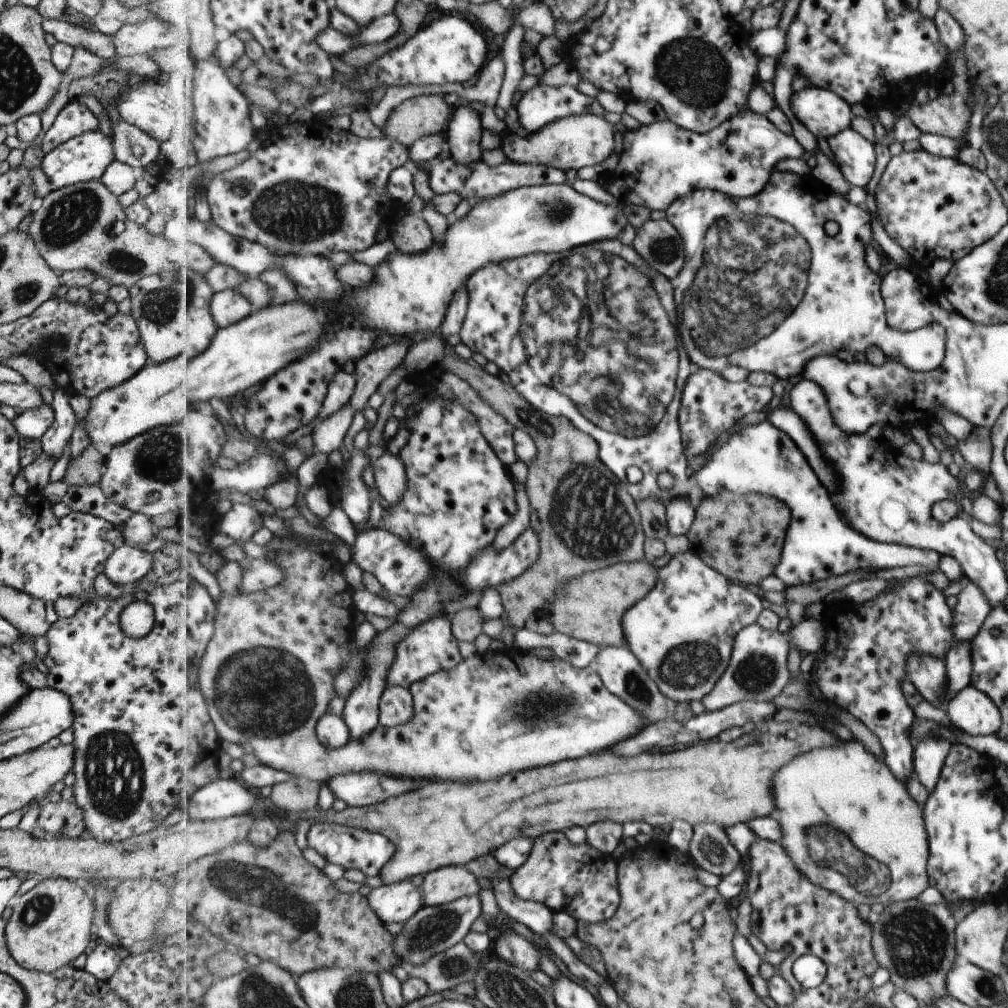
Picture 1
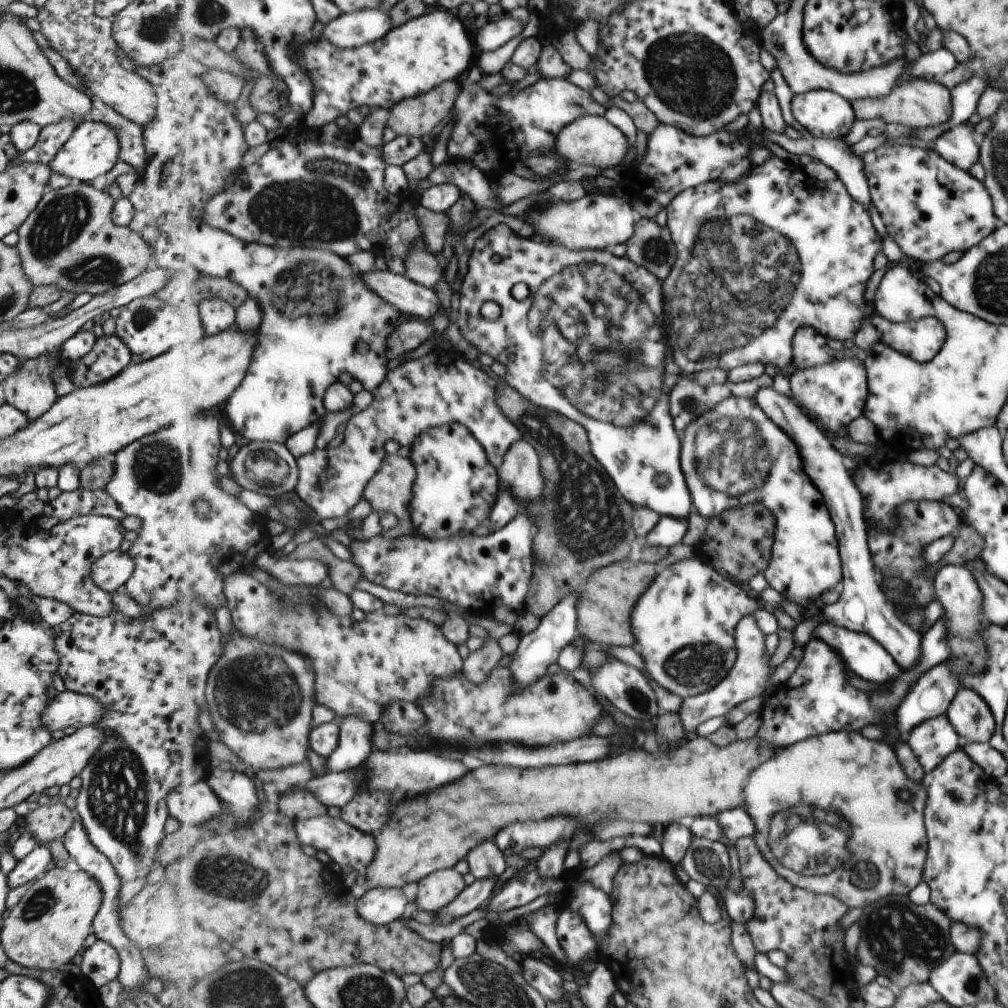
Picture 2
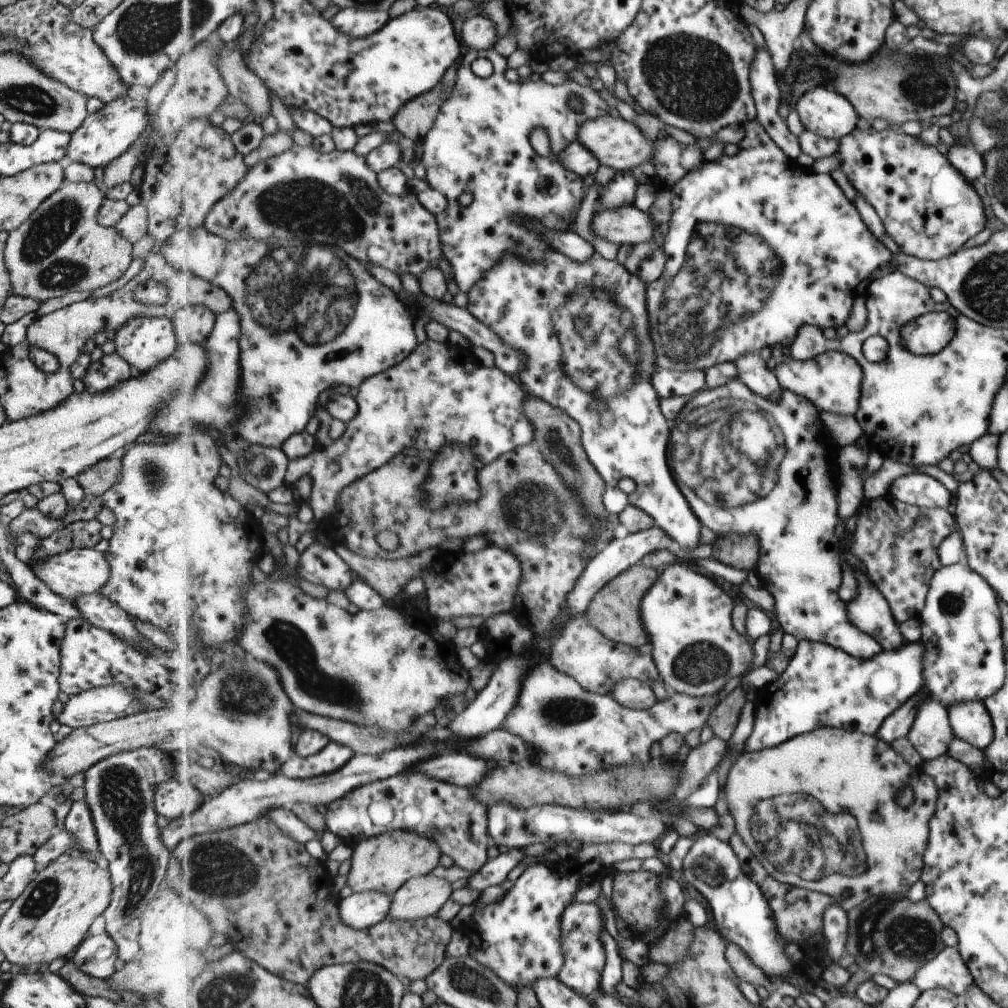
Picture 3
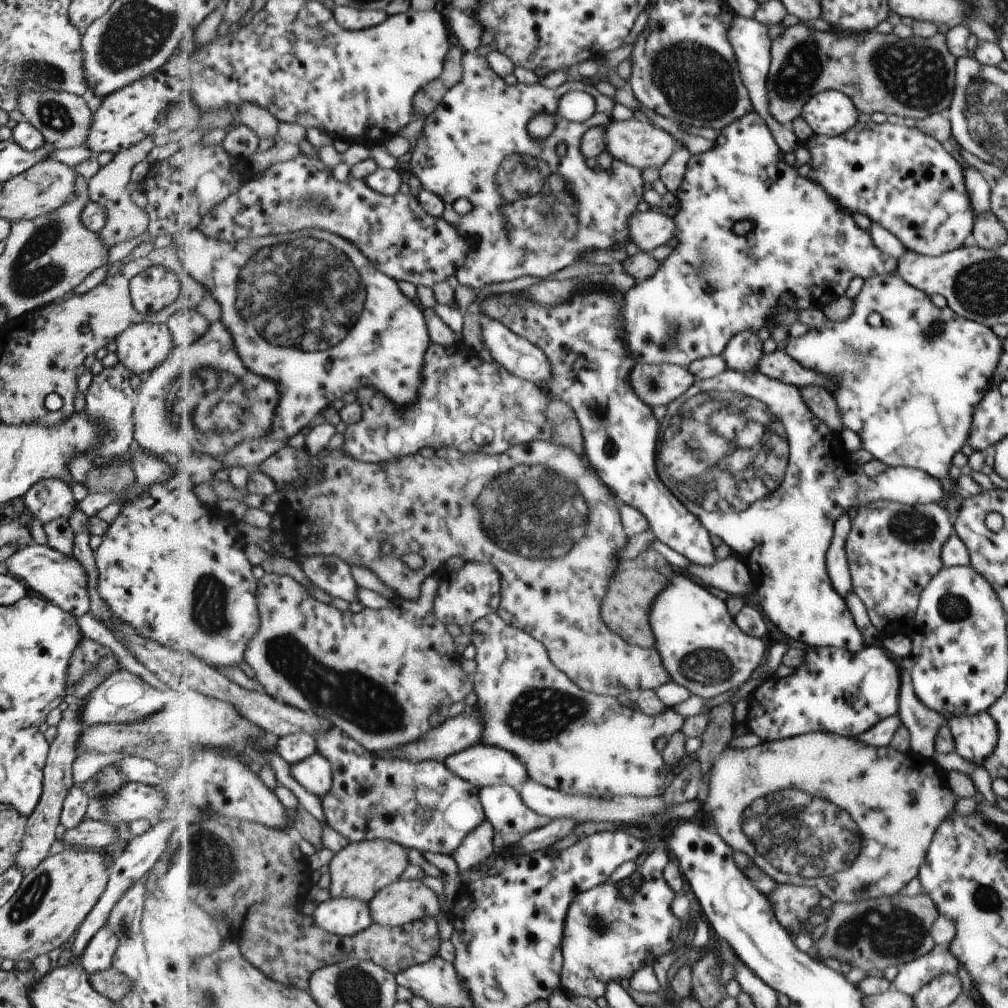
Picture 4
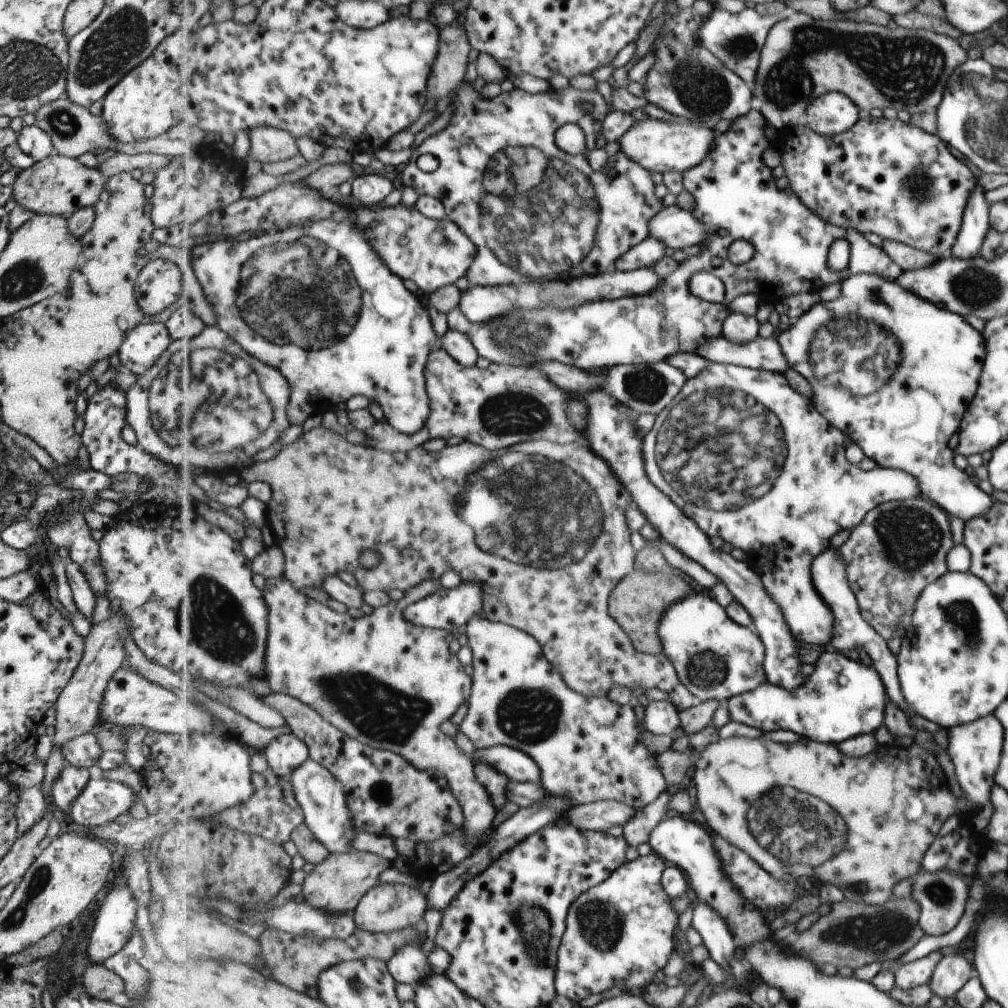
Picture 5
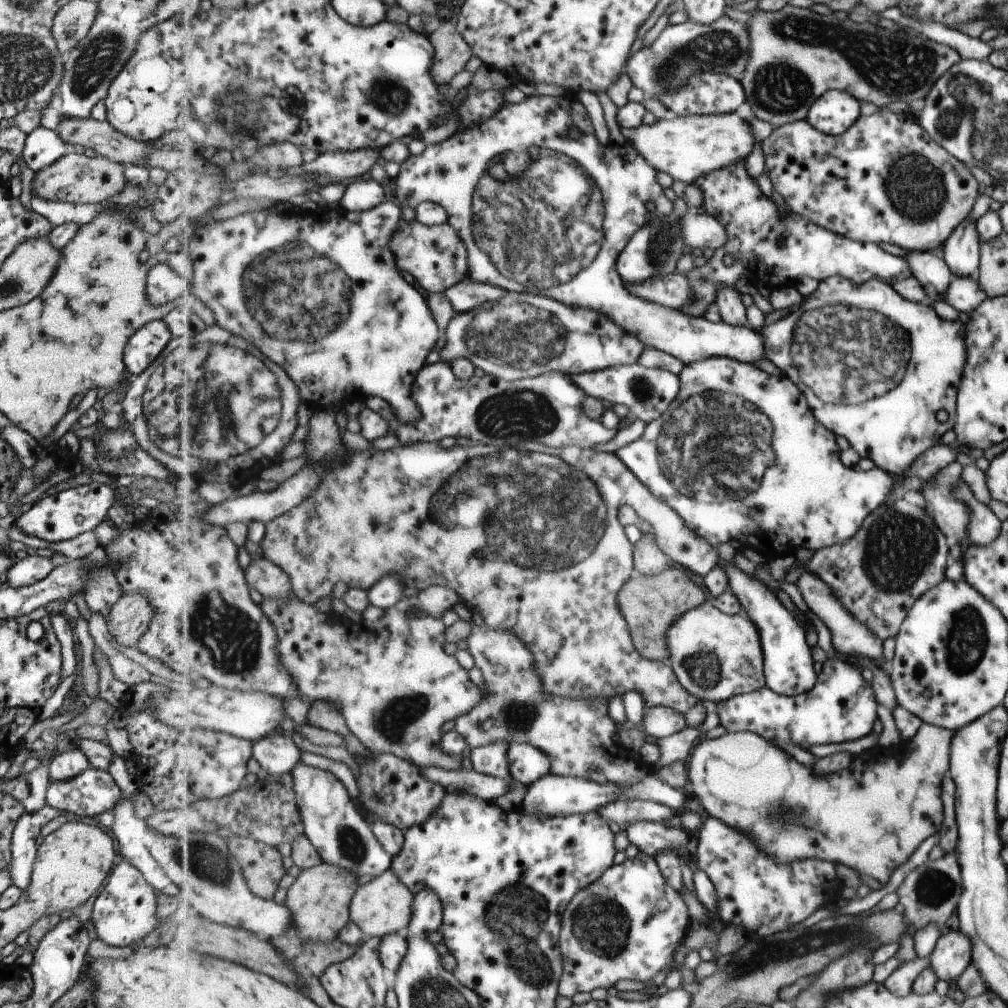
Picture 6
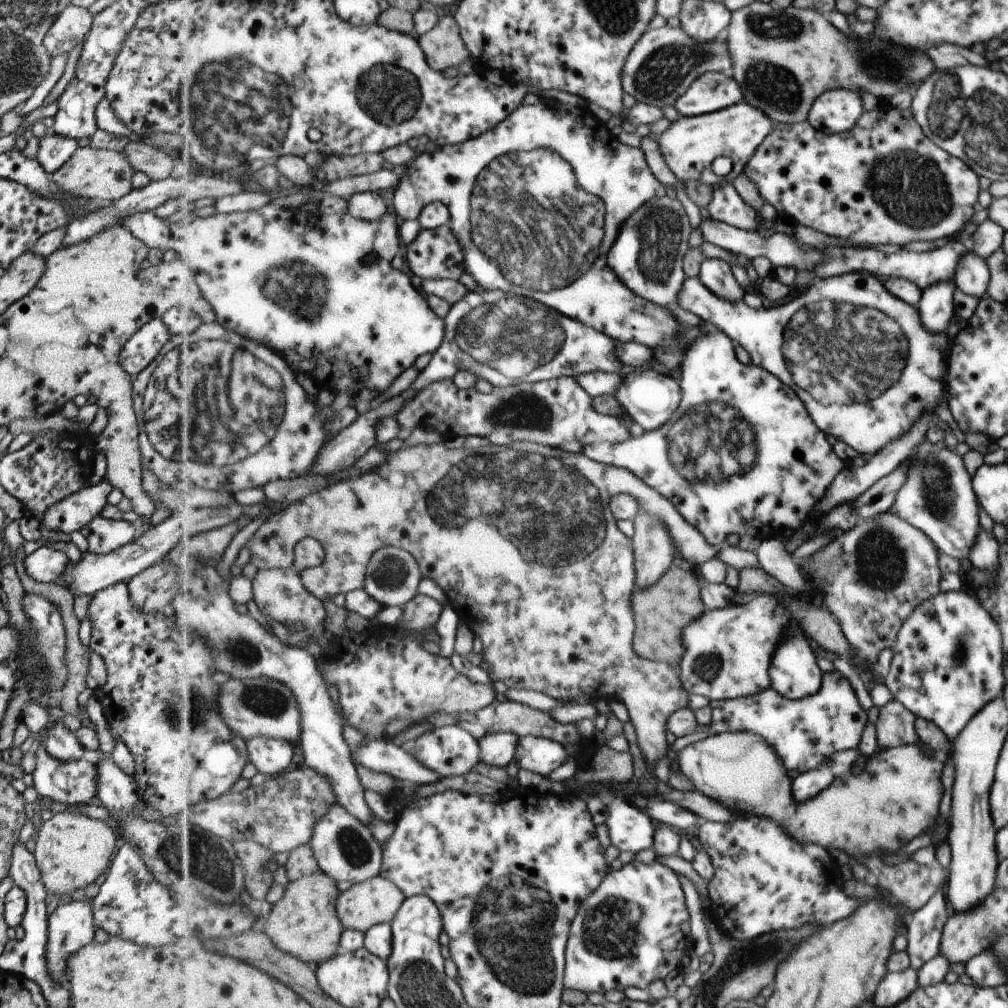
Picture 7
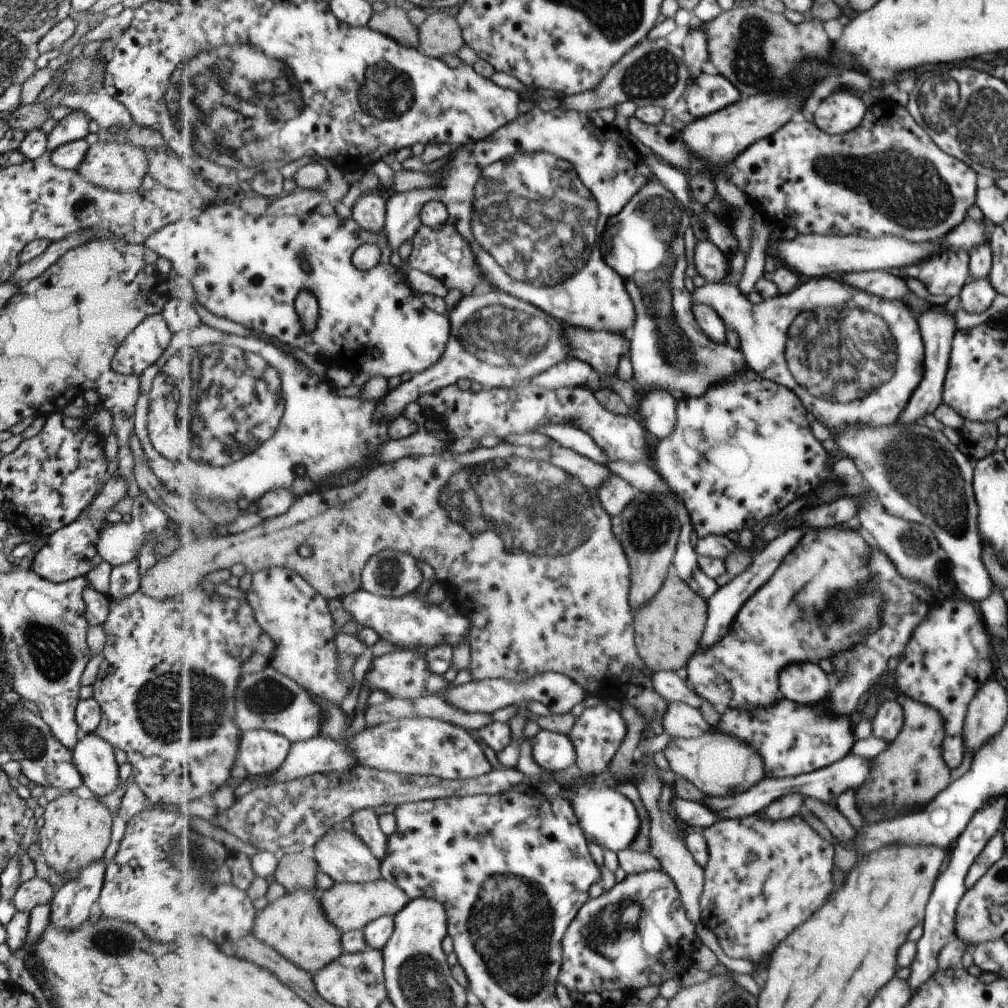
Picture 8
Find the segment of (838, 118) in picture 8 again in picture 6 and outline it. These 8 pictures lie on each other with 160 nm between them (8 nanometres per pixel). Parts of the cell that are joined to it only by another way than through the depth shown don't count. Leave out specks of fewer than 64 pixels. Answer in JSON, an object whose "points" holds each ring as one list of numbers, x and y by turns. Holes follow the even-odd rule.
{"points":[[835,89,826,92,808,114,808,121,828,135,840,135,848,130,859,116,859,102,848,92]]}

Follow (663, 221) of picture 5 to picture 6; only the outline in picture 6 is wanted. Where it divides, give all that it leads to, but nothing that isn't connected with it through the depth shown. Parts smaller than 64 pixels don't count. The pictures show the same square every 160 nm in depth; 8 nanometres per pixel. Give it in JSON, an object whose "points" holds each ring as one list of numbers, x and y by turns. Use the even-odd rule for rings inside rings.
{"points":[[687,212,681,217,684,243,691,248,716,251,728,242,727,229,714,216,707,212,698,214]]}

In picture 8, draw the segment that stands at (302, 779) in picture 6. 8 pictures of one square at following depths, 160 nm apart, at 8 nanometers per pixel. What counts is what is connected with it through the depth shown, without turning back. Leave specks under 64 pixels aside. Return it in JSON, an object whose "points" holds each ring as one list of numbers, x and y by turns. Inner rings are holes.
{"points":[[335,826,321,838,311,851,318,862,319,870,335,883,368,883,382,878,381,861,373,854,369,845,353,828]]}

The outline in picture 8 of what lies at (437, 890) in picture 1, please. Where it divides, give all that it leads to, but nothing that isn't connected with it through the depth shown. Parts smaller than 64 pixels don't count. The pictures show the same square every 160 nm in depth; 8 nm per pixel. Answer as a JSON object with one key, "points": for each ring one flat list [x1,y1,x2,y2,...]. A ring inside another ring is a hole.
{"points":[[383,878,368,883,334,883,321,897,326,915,343,934,349,931,363,931,372,920,382,916,394,917,399,911,404,910,410,900,408,893,400,886]]}

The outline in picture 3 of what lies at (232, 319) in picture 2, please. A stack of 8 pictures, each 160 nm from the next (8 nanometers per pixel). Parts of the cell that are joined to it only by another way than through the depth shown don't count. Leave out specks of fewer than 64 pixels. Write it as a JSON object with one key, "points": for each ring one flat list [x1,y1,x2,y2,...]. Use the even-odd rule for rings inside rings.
{"points":[[201,304,192,305,191,308,184,306,182,309,177,309,171,318,177,345,181,343,207,343,213,329,216,327,217,317,215,311]]}

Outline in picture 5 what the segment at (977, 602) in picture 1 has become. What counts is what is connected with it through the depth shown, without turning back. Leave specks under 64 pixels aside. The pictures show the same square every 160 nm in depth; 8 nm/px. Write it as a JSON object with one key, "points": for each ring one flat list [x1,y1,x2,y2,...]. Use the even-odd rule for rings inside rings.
{"points":[[841,652,822,653,814,671,796,689,774,685,765,678,757,688,728,699,729,718,764,733,791,731,802,737,841,744,845,739,873,733,883,724,887,709,887,690,880,673,870,666,845,657]]}

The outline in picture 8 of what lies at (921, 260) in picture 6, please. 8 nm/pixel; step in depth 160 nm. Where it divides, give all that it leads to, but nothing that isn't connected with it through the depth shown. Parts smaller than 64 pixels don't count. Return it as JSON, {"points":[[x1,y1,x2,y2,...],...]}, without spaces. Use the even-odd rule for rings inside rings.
{"points":[[933,305,928,309,923,309,921,314,915,316,919,322,920,336,924,343,924,376,920,380,919,386,912,392,907,406,900,412,899,422,901,425,921,424,921,419,925,415,932,414,933,410,942,402,942,384,948,363,950,342,956,330,954,328,954,316,944,311,941,306,943,305]]}

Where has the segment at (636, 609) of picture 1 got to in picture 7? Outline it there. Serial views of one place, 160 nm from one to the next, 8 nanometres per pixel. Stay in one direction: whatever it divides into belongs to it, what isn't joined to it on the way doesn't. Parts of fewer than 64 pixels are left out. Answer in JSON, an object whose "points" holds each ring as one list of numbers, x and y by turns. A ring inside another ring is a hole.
{"points":[[761,595,744,605,706,610,683,632,686,651,677,669,684,687,690,693,718,702,768,690,772,687,772,658,787,626,789,616,773,596]]}

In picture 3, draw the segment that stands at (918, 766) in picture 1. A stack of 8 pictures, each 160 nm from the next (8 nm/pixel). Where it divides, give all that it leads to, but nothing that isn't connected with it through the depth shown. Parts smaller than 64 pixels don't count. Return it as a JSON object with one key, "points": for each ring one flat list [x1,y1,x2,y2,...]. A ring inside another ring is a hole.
{"points":[[920,697,906,737,923,761,945,755,947,745,953,738,945,706,932,697]]}

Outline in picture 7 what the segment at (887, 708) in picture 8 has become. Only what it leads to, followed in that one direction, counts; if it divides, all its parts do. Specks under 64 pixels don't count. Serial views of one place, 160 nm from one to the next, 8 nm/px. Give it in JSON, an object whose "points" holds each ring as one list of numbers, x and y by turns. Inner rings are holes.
{"points":[[895,699,878,708,878,718,874,724,876,741,881,749,888,749,915,740,913,734,916,716,911,714]]}

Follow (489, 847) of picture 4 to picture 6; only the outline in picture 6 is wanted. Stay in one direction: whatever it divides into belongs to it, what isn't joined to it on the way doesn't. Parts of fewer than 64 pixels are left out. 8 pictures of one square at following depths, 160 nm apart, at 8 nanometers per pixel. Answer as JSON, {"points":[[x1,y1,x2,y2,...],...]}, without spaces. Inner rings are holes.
{"points":[[433,585,425,590,418,591,416,595,412,597,403,597,395,606,385,612,382,619,378,621,361,621,359,623,348,622,342,618,331,617,331,621,324,621,324,617,333,616,332,613,322,613,315,603,308,603,295,597,288,603,282,603,282,600,262,597,261,605,265,611,265,614,272,620,273,626,276,628,277,638,279,640,280,656,283,658,283,664,285,668,288,668,290,675,296,682,297,688,300,690,300,696,308,698,311,701,325,700,330,704,336,706,342,713,342,716,346,720,346,726,353,734,373,753,391,753,395,756,401,757,403,760,411,761,418,767,437,767,448,771,458,771,461,766,465,764,461,755,450,755,442,749,443,732,441,728,445,726,447,720,456,720,461,715,471,712,473,708,480,704,481,699,484,698,481,688,477,684,471,682,469,678,469,672,466,668,461,666,461,663,457,660,456,655,450,656,445,650,445,642,447,642,447,636,445,636,446,624,444,623,444,614,454,605,456,605,462,598,457,591,453,588,449,588,445,585]]}

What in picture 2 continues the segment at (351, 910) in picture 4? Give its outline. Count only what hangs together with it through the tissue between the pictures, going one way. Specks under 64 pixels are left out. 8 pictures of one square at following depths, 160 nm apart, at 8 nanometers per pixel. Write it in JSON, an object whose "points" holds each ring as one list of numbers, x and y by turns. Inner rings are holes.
{"points":[[369,888,358,900,359,914,376,925,401,921,407,910,407,896,398,888]]}

